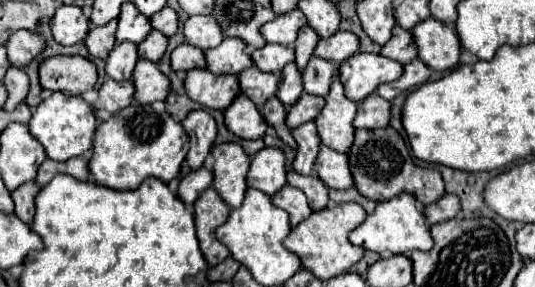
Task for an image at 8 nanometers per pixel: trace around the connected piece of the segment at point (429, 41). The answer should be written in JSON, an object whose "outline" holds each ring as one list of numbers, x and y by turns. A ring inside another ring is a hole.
{"outline":[[429,17,417,23,411,33,417,47,417,59,421,59,429,69,449,71,459,63,461,45,457,41,455,29]]}

